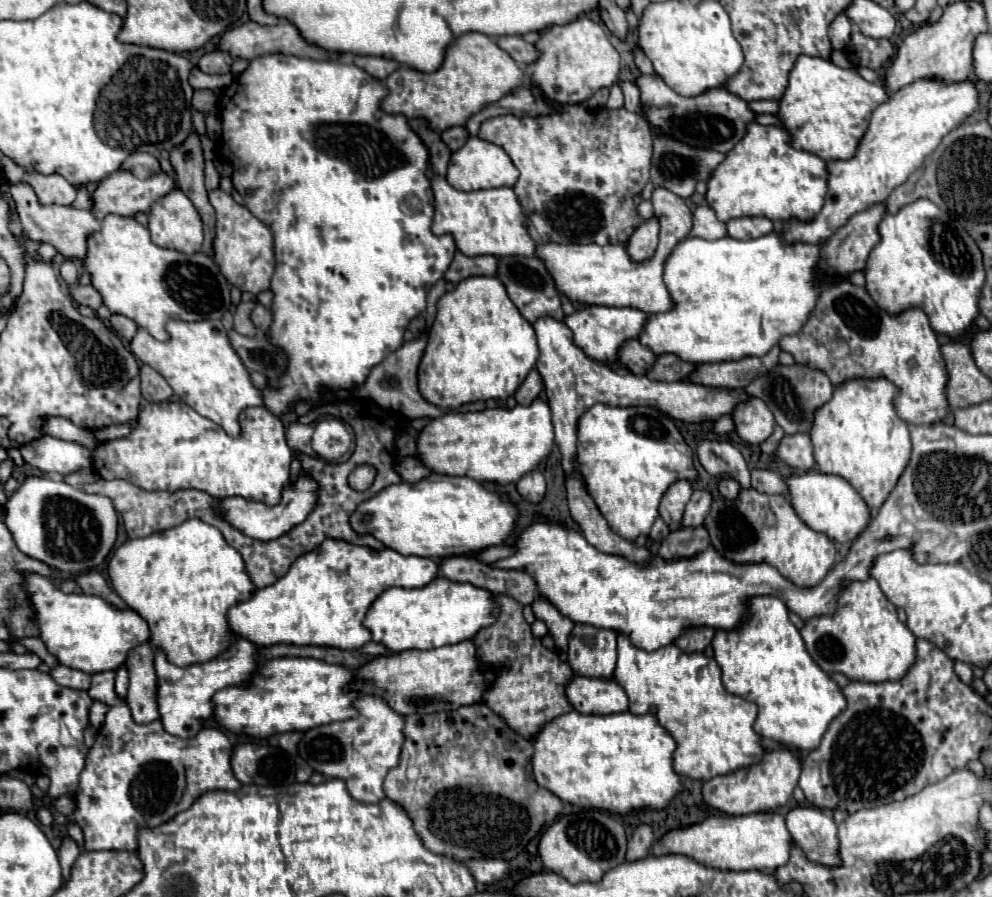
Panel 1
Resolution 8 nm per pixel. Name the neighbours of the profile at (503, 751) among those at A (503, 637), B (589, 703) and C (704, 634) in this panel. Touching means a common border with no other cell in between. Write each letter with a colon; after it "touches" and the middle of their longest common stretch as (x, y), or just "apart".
A: touches (506, 722)
B: apart
C: apart

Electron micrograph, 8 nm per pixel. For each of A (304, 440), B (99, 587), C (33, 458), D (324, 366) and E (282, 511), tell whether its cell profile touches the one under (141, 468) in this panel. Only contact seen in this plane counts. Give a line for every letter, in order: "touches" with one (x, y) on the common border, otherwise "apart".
A: touches (287, 441)
B: apart
C: touches (92, 460)
D: touches (271, 411)
E: touches (257, 501)

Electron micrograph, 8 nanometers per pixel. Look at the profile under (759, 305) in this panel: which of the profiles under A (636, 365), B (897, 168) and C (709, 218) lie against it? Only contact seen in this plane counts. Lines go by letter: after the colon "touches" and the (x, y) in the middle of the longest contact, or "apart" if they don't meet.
A: touches (648, 347)
B: touches (798, 241)
C: touches (707, 239)

